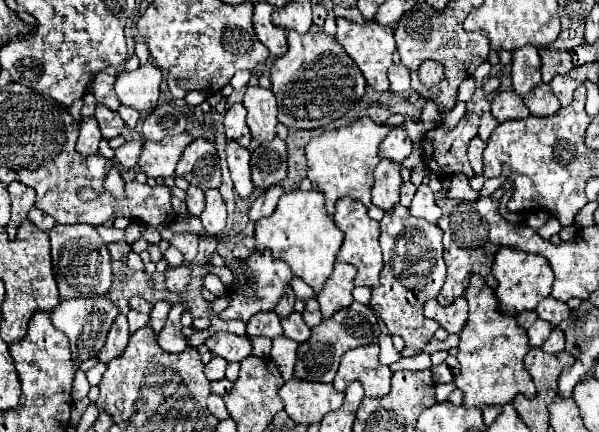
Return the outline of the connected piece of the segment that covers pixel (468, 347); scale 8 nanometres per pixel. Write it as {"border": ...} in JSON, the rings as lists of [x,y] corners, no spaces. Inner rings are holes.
{"border":[[[471,275],[469,287],[463,295],[469,303],[469,317],[465,327],[459,333],[459,365],[461,373],[455,379],[455,385],[463,391],[463,407],[481,407],[481,405],[505,405],[513,401],[515,395],[523,393],[527,399],[535,395],[535,383],[527,369],[523,367],[523,357],[531,349],[527,331],[517,325],[515,315],[499,311],[499,301],[495,291],[485,283],[481,275]]]}

